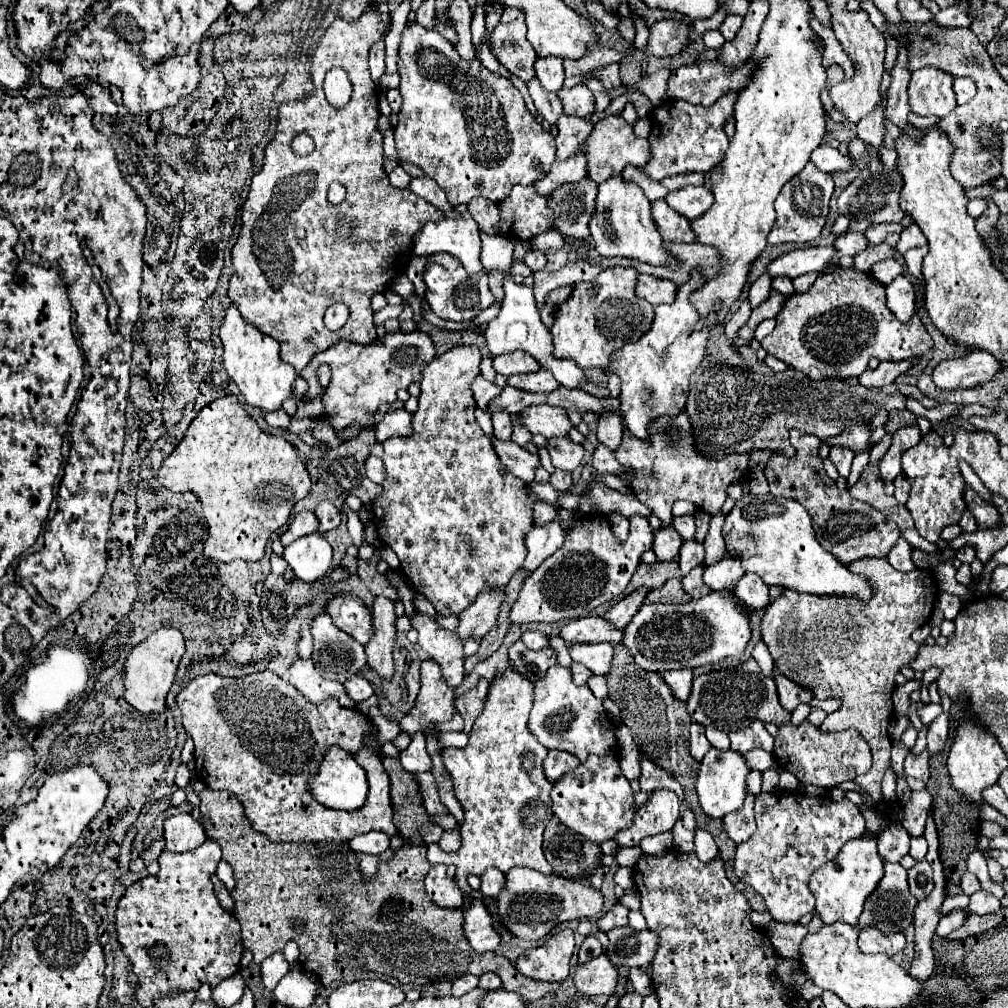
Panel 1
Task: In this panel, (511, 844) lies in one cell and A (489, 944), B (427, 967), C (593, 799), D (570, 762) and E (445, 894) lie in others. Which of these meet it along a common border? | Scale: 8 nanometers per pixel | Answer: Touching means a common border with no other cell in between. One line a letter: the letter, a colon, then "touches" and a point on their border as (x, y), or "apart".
A: touches (466, 905)
B: touches (426, 856)
C: touches (550, 799)
D: touches (543, 771)
E: touches (459, 891)

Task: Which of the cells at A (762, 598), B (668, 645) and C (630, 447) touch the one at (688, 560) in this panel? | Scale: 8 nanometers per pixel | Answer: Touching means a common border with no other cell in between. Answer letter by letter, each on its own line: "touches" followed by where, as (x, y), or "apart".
A: apart
B: apart
C: touches (705, 552)

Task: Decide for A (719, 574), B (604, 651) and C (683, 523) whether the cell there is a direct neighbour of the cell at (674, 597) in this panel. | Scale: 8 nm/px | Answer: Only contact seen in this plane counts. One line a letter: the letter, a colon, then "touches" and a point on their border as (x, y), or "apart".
A: apart
B: apart
C: apart

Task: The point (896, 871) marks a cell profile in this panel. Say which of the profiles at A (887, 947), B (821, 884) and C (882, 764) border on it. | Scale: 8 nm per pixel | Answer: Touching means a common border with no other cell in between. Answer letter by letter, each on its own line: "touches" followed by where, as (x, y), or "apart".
A: touches (879, 929)
B: touches (870, 894)
C: apart

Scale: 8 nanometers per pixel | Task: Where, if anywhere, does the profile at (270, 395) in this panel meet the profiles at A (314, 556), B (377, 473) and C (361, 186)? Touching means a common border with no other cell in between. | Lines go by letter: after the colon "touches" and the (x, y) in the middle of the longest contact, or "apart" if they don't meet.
A: apart
B: apart
C: touches (266, 335)

